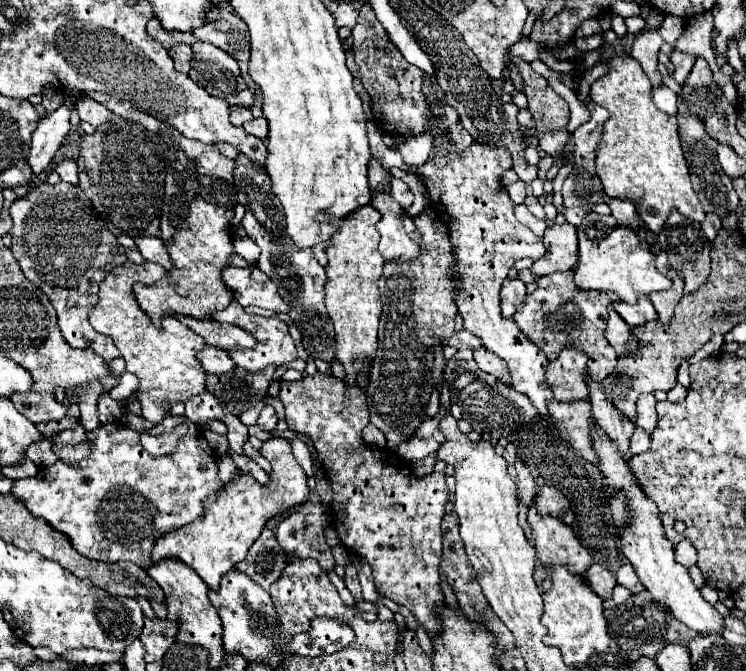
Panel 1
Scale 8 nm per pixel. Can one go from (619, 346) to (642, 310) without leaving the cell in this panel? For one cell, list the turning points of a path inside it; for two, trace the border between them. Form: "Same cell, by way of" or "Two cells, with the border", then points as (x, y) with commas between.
Two cells, with the border (613, 305), (614, 310), (624, 319), (624, 322), (627, 322), (628, 326), (633, 327)

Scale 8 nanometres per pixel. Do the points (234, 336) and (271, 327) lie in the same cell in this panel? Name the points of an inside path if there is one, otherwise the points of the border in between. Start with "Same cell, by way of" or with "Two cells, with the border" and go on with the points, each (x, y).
Two cells, with the border (210, 318), (218, 322), (234, 324), (234, 326), (239, 325), (242, 330), (247, 330), (256, 339), (256, 346), (252, 349), (235, 348), (230, 352)

